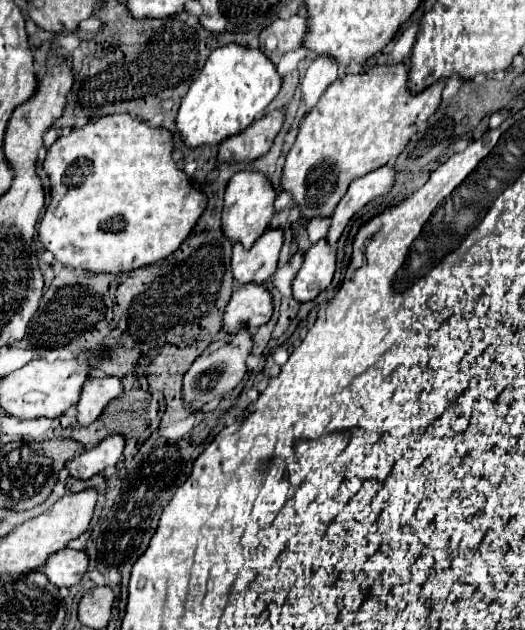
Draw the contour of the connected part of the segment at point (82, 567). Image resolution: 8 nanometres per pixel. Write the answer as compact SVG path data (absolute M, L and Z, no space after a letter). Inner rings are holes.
M66 547L64 551L58 551L48 559L44 573L56 587L72 587L80 583L82 575L88 571L90 559L86 551L76 551Z

